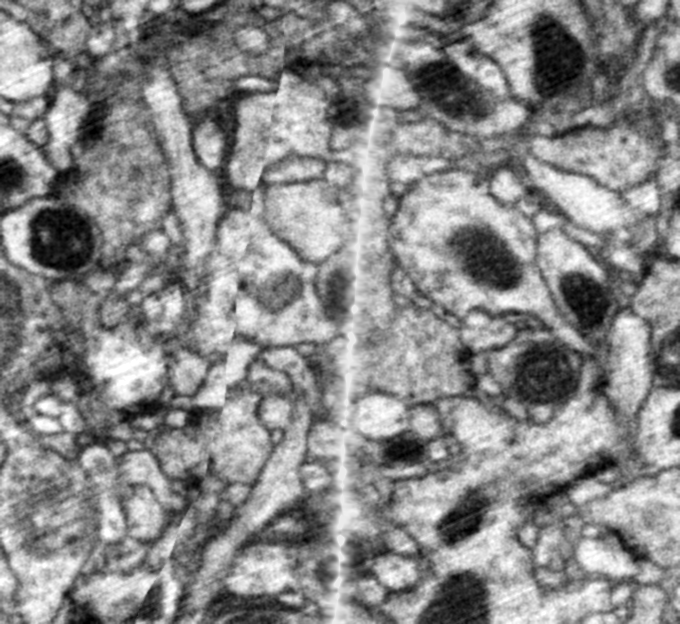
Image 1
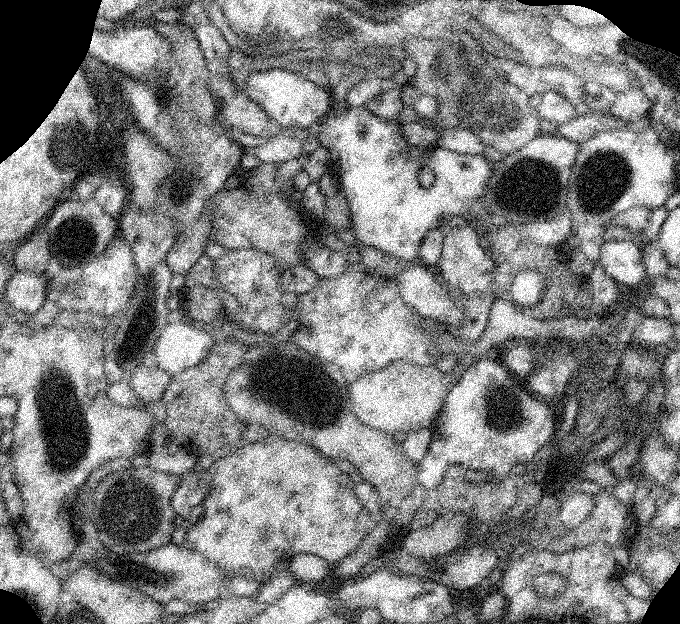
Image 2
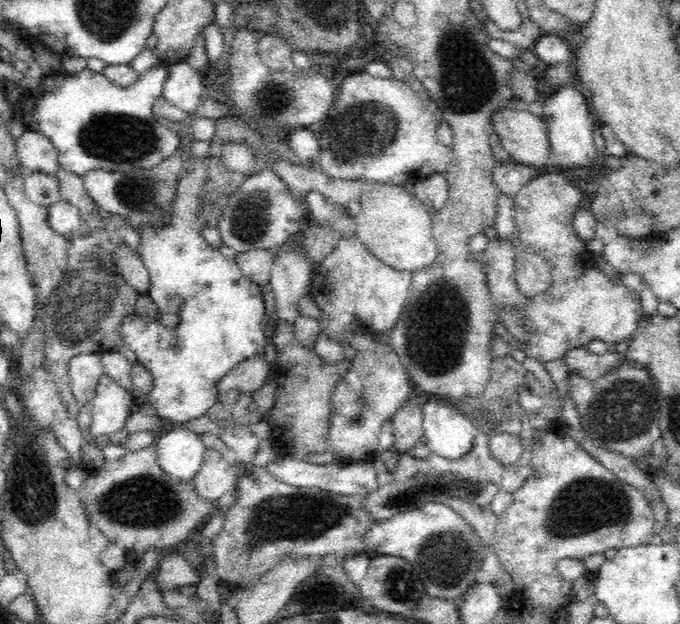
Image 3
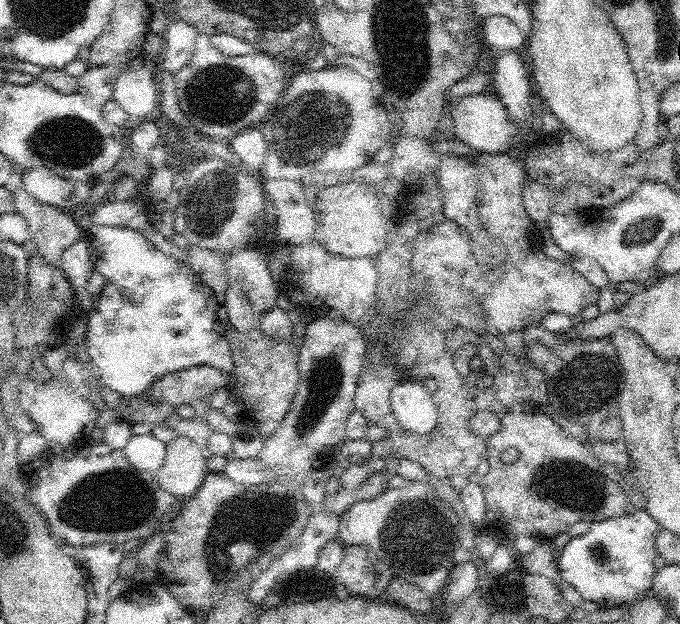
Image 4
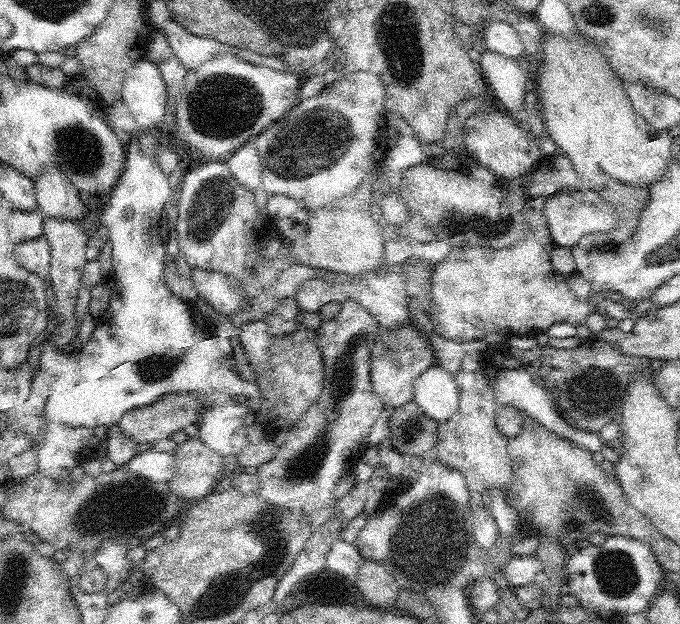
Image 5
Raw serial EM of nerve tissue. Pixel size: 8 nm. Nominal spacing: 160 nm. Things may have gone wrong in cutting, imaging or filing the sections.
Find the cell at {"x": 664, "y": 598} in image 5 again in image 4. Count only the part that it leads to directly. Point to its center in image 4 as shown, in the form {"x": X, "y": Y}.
{"x": 648, "y": 616}

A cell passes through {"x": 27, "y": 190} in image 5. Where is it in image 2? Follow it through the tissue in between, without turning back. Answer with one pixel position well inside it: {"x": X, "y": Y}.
{"x": 630, "y": 105}

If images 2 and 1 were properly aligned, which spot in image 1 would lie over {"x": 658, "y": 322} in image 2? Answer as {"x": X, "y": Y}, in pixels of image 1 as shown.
{"x": 103, "y": 53}

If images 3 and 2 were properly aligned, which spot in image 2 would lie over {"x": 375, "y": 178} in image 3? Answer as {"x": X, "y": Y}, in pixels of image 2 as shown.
{"x": 451, "y": 397}

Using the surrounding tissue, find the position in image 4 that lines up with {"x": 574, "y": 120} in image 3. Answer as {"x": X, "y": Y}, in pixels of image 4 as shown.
{"x": 521, "y": 99}

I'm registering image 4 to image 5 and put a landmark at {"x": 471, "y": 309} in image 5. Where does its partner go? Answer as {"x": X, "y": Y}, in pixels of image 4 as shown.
{"x": 446, "y": 300}

